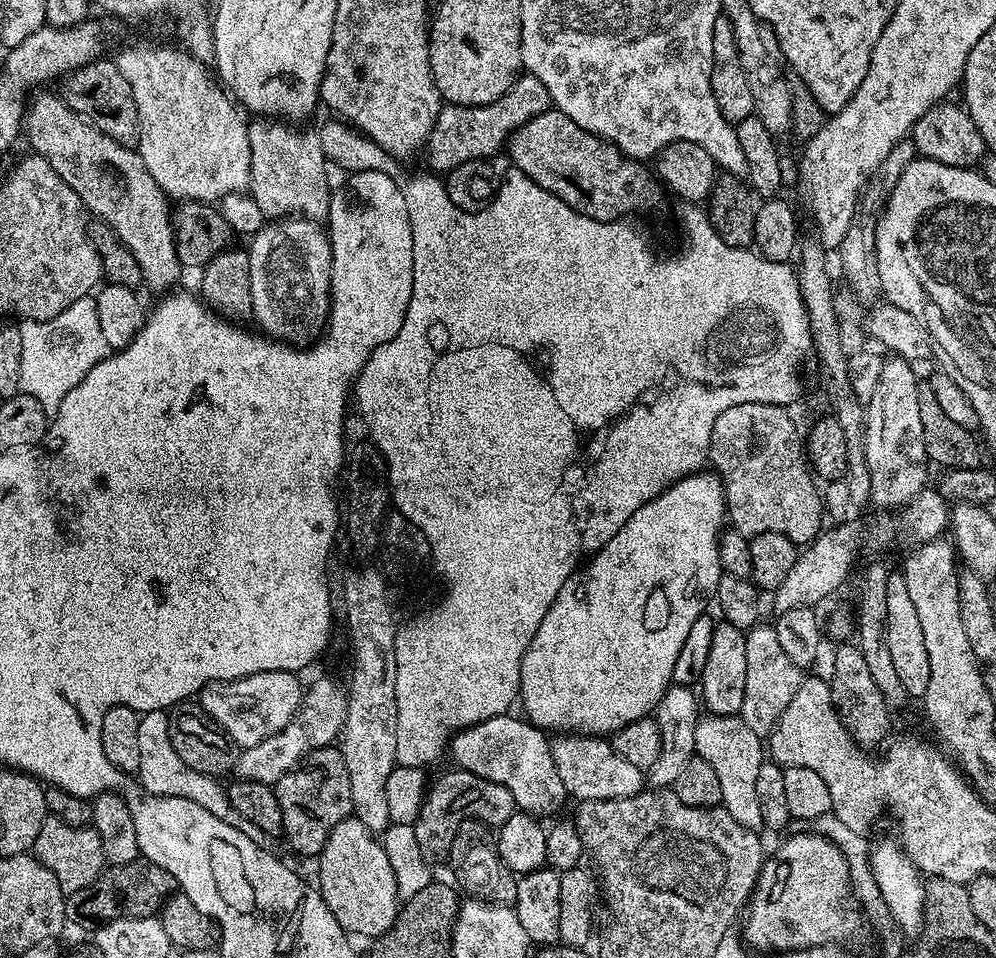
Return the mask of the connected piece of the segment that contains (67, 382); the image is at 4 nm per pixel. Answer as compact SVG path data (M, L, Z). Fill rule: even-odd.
M95 295L83 296L74 302L58 318L49 320L26 320L19 325L22 336L22 382L20 387L30 398L42 402L42 410L55 414L60 403L110 355L110 349L98 322Z

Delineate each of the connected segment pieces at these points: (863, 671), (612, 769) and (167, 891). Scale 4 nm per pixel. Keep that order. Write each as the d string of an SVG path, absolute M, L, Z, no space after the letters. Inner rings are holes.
M844 642L832 656L832 702L840 714L840 721L852 736L852 740L865 750L876 750L880 743L883 745L889 739L888 727L892 720L888 703L882 698L882 690L878 690L870 669L866 667L866 658L862 658L859 643ZM885 739L885 740L884 740ZM884 740L884 741L883 741Z
M560 734L551 741L551 746L562 786L566 786L573 801L630 798L645 791L645 773L638 766L626 762L626 758L615 752L607 739L583 734Z
M137 858L134 862L105 867L100 876L90 882L90 886L82 886L82 890L67 893L64 914L69 925L92 924L91 926L109 924L122 918L156 916L169 896L176 891L176 880L169 872L162 870L162 866Z

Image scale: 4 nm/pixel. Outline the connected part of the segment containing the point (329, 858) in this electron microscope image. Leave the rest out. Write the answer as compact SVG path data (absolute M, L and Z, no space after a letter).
M355 814L338 822L338 826L330 830L330 838L326 838L326 846L320 851L318 863L318 891L326 906L330 906L330 914L338 918L345 932L353 937L375 938L390 930L402 903L398 882L395 881L395 871L390 866L390 859L387 858L381 841L366 830L362 822L358 822Z

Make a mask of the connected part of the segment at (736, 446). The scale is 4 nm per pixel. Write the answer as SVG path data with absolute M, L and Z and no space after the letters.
M743 403L724 410L714 422L709 463L724 483L726 516L733 531L748 539L758 534L783 533L798 546L806 546L823 529L823 495L813 473L806 465L803 443L801 439L800 442L798 440L794 420L788 412L787 407L772 403Z

